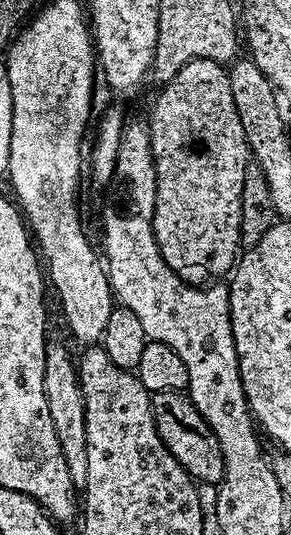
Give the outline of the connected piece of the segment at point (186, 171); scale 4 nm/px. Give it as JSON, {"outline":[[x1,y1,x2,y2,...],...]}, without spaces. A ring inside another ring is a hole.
{"outline":[[192,59,162,91,165,92,153,103,147,126,153,164,157,166,153,232,163,261,181,282,205,285,220,280,220,275,228,276,239,258,243,177,251,166,251,152,231,93,229,73,222,64,214,59]]}

